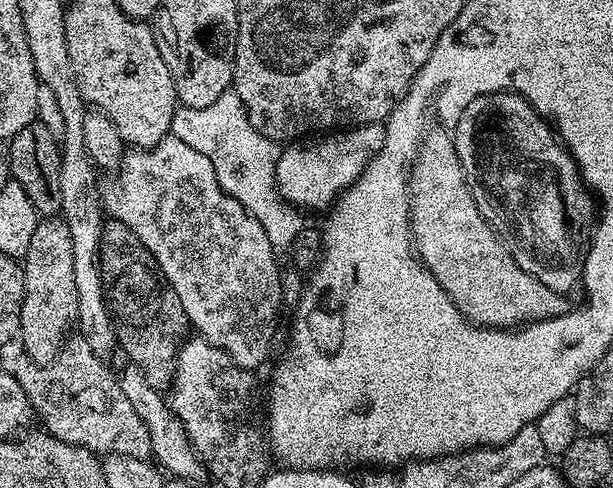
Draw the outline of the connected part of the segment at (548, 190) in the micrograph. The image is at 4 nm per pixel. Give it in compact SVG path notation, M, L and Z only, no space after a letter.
M487 92L464 106L464 114L453 125L452 135L468 190L482 217L510 249L518 268L553 292L567 294L574 287L577 289L582 282L586 249L594 235L596 200L550 125L522 96L514 92Z

